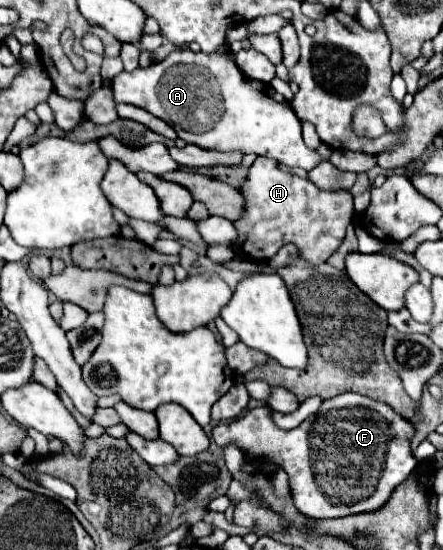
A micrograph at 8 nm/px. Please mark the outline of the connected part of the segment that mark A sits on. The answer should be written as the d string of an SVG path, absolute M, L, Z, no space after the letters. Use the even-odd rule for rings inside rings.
M181 47L175 49L171 55L167 55L163 61L153 63L145 69L137 67L131 73L127 71L119 73L111 81L111 89L115 103L129 103L149 111L151 115L169 123L181 139L199 145L201 149L213 149L219 153L243 153L243 155L253 153L259 157L275 159L277 163L287 167L301 167L305 171L313 169L321 161L321 157L303 143L301 121L293 113L289 101L283 95L279 95L271 85L253 79L249 81L227 53L205 55L205 53L193 53L189 47Z

